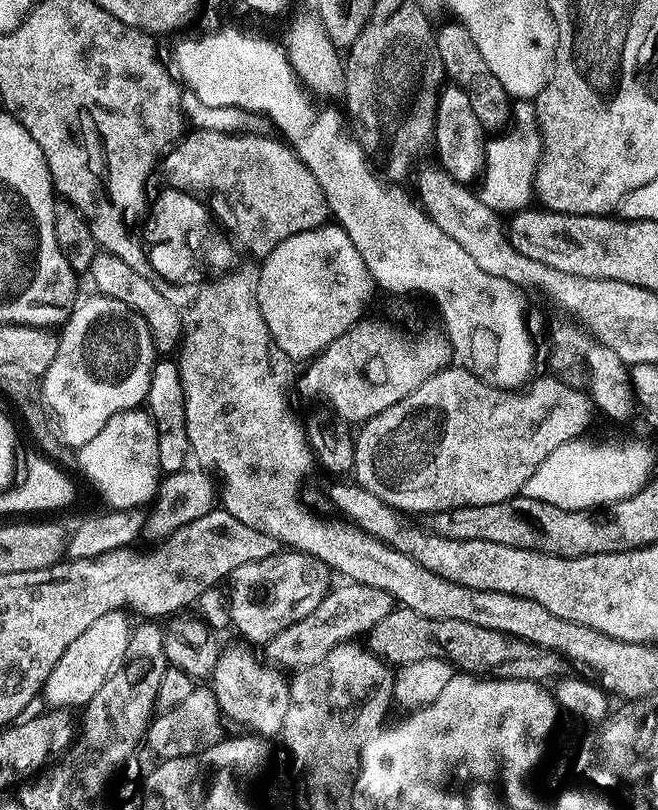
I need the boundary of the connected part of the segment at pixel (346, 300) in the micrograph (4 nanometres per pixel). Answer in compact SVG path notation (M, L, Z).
M335 222L280 240L278 246L264 258L263 264L266 265L254 284L256 301L275 345L292 362L313 359L332 341L351 329L365 315L364 308L376 290L372 276L366 270L366 264L358 250L355 250L350 236Z

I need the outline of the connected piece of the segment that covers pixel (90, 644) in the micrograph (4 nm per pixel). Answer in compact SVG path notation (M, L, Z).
M123 611L102 614L102 618L97 618L92 625L86 626L86 630L82 630L82 634L78 634L78 638L66 646L66 654L58 658L58 666L50 670L50 678L42 689L42 700L48 706L56 710L76 710L94 698L106 678L125 661L124 655L132 637L132 628L127 618L129 619Z

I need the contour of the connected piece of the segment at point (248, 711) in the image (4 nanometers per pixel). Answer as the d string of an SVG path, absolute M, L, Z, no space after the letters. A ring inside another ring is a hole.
M249 645L232 646L219 653L215 668L210 675L210 687L217 698L221 713L236 722L246 724L253 733L270 738L277 735L291 704L291 683L280 675L281 671L259 662Z

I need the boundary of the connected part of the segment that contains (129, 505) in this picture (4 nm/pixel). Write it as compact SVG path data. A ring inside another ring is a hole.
M128 409L108 419L106 426L86 442L76 456L87 478L97 485L106 506L115 511L139 509L156 495L162 471L155 424L145 409Z

